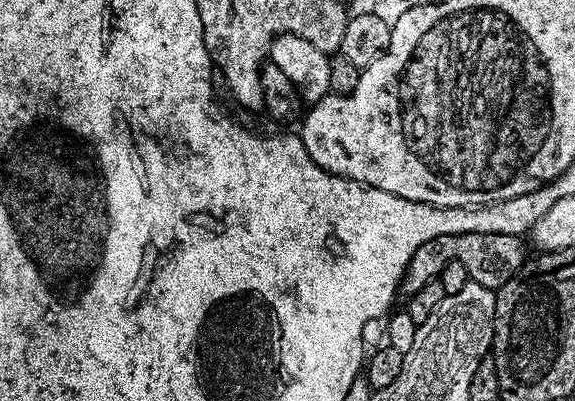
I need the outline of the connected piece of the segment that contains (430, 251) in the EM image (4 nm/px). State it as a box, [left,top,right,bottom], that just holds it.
[400,234,527,298]

